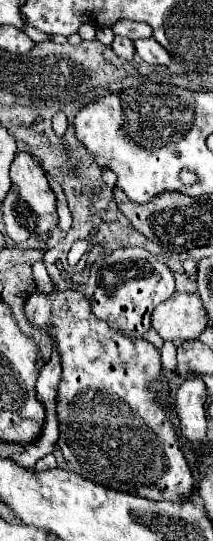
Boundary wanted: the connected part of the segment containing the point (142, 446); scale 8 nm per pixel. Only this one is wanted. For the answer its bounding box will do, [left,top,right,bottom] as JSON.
[24,291,195,501]

